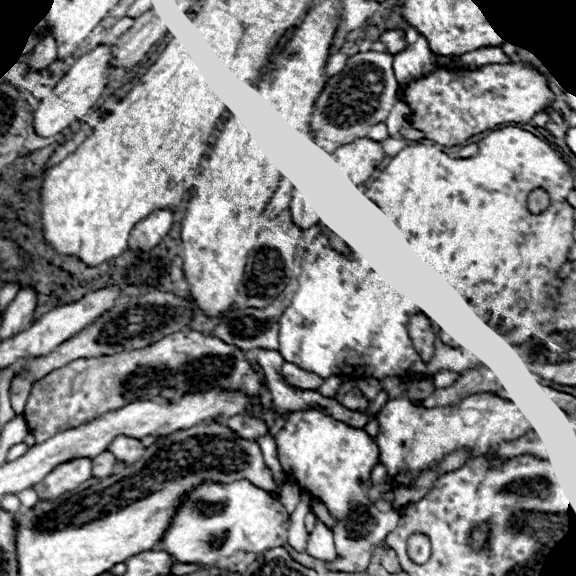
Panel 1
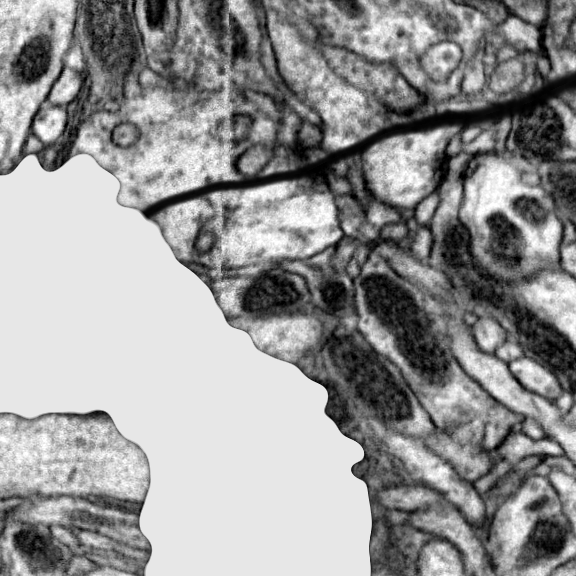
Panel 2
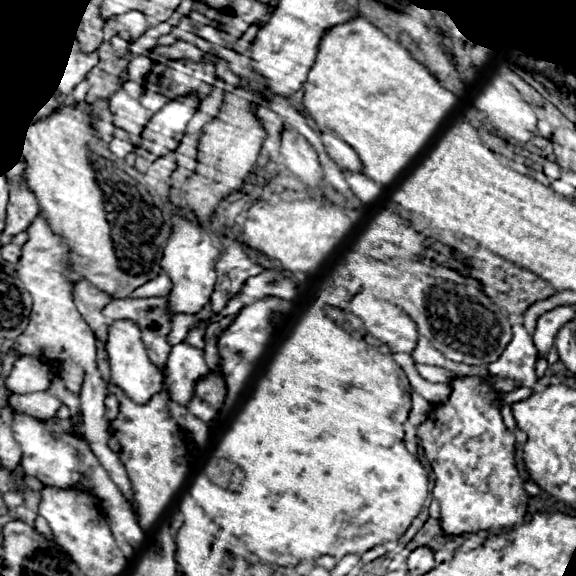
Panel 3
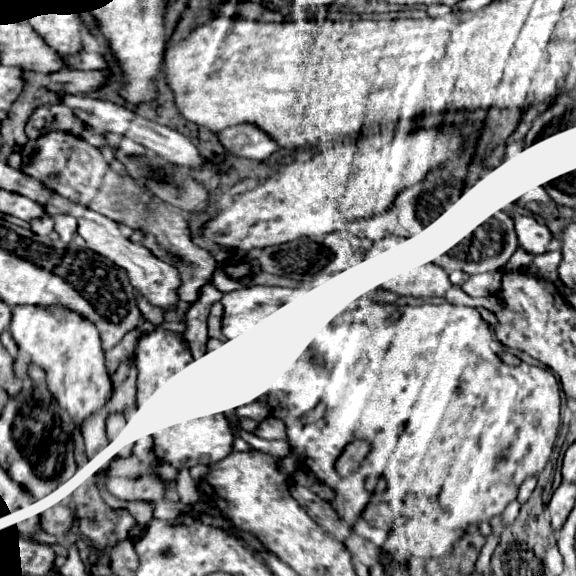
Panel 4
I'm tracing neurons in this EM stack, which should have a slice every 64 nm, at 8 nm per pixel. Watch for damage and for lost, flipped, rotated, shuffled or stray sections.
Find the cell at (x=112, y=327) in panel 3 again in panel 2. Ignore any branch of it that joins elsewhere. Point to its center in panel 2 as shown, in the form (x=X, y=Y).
(x=403, y=155)

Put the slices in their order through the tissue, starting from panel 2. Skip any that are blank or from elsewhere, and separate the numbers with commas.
2, 1, 4, 3

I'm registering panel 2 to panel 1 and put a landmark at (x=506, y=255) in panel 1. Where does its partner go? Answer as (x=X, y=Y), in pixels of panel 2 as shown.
(x=182, y=134)

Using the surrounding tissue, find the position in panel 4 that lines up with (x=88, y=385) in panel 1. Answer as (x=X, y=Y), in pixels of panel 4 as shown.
(x=90, y=173)

